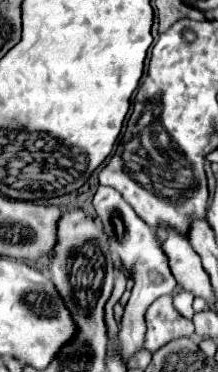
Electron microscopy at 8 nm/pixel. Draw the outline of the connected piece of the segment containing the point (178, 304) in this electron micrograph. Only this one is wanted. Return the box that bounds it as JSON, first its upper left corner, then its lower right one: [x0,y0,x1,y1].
[173,291,193,319]

